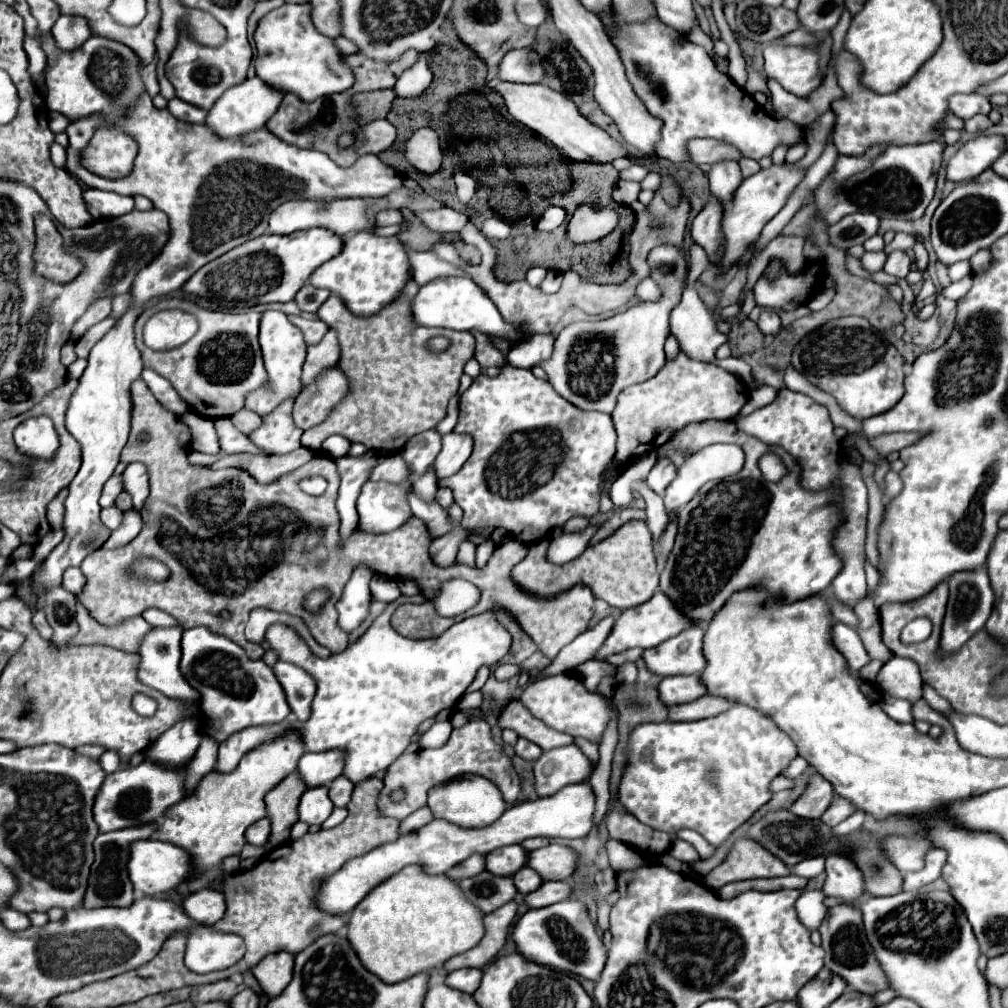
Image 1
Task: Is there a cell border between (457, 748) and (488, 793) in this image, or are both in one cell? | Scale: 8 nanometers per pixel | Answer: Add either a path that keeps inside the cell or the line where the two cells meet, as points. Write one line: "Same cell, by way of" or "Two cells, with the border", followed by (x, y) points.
Two cells, with the border (427, 806), (427, 794), (434, 785), (454, 780), (456, 777), (464, 776), (465, 774), (481, 775), (492, 781), (500, 790), (504, 801), (508, 805)

